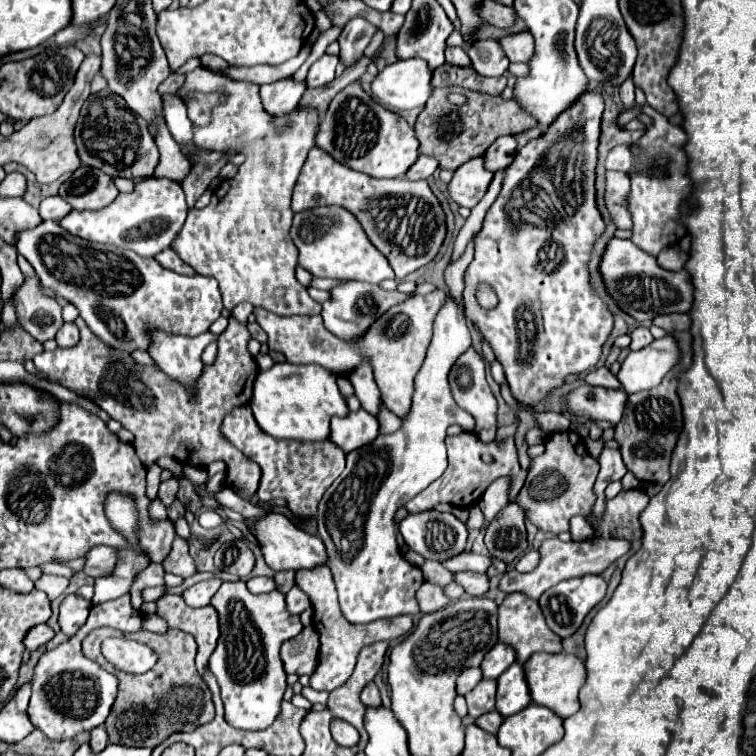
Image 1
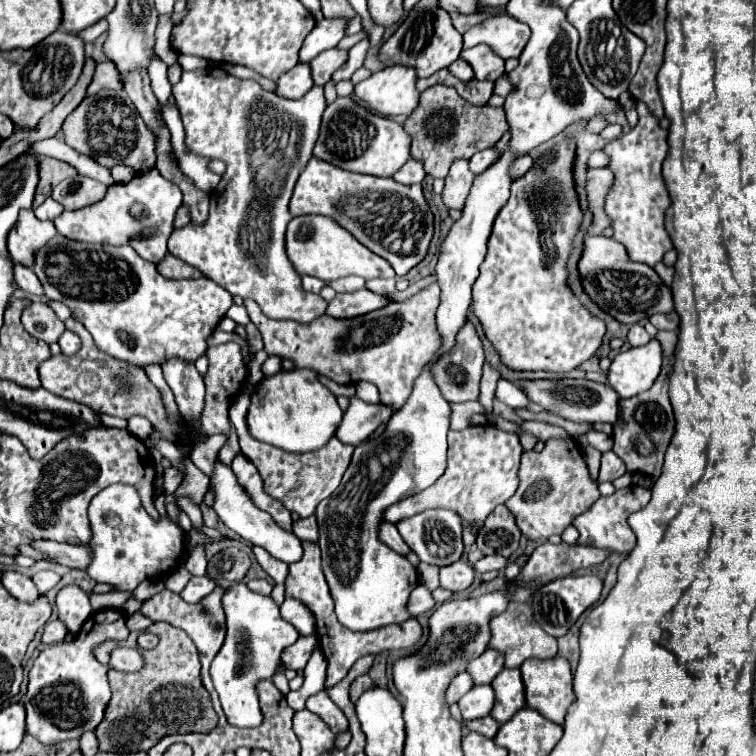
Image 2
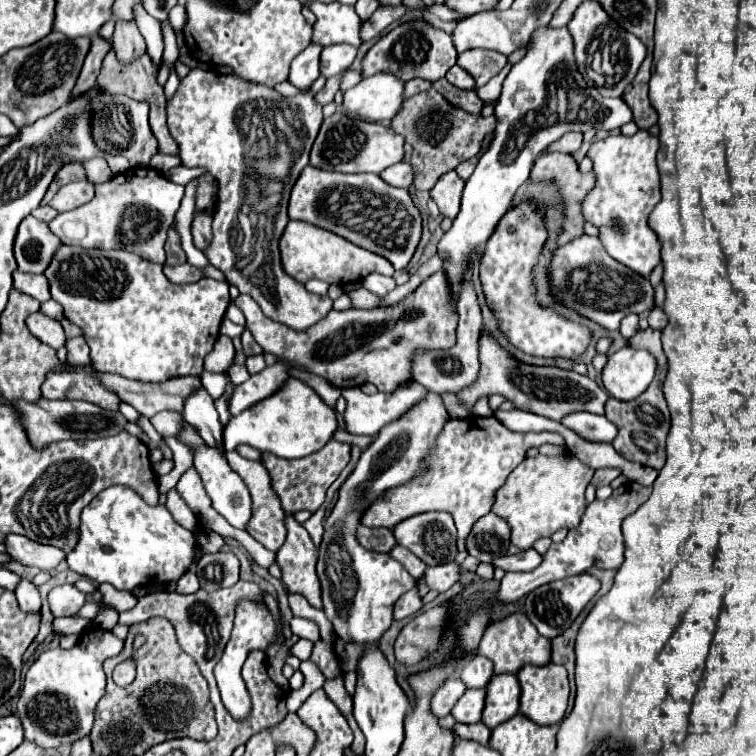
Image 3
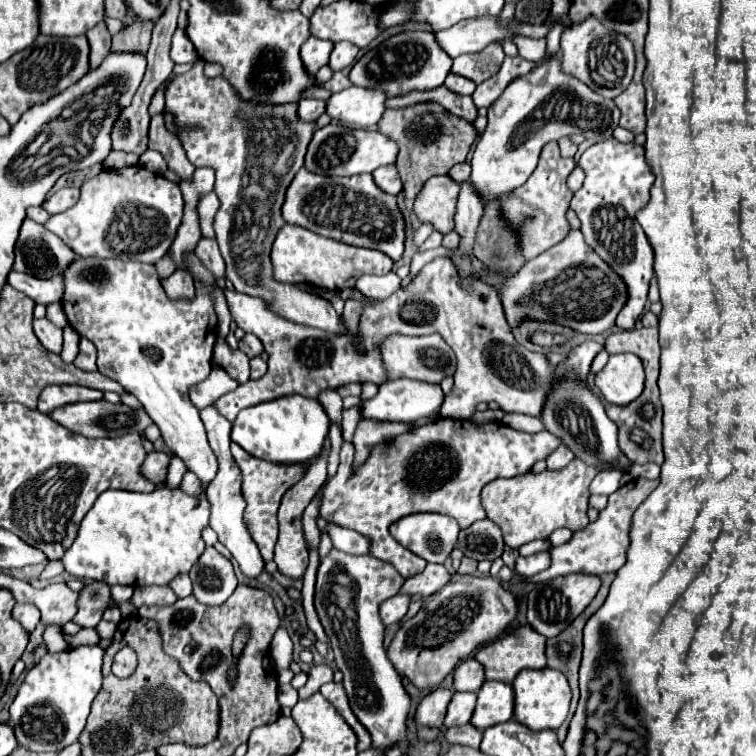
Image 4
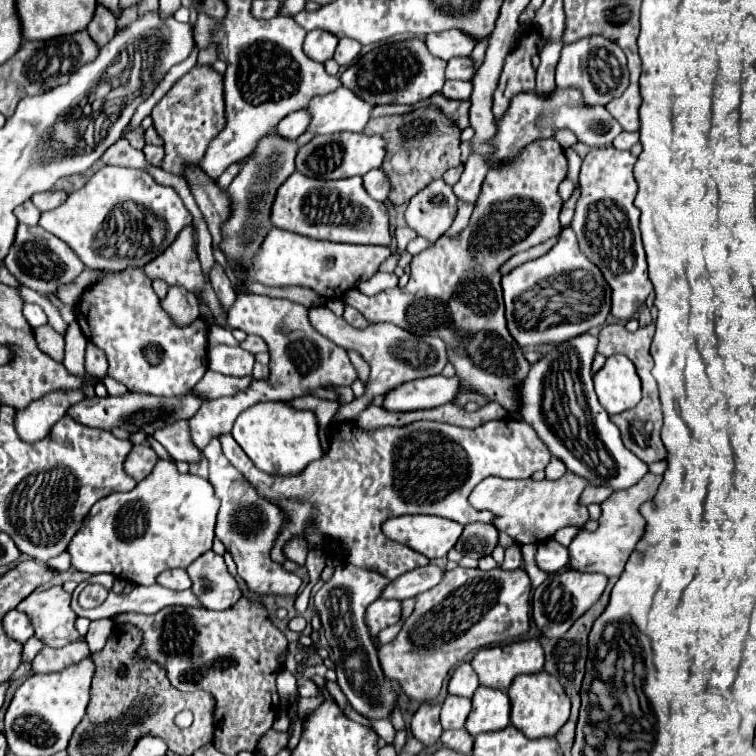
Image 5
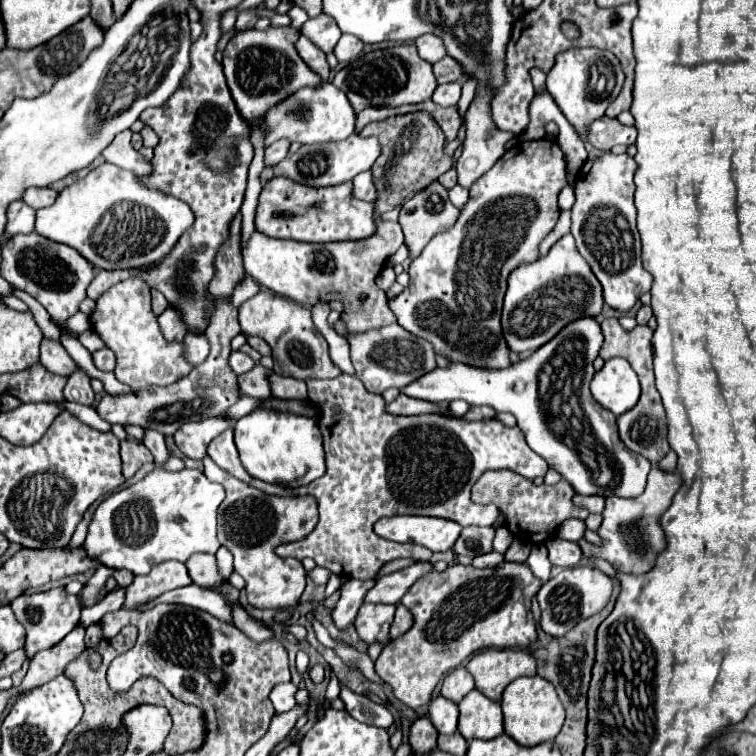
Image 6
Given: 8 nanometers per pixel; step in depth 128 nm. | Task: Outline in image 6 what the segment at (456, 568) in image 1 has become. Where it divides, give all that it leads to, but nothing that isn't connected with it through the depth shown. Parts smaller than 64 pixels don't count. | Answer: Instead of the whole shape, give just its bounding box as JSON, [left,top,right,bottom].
[546,538,584,568]

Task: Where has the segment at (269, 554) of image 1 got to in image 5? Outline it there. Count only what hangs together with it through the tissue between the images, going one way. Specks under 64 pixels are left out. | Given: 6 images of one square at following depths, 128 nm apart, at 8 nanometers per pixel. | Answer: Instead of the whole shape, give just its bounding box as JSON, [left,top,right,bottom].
[78,268,208,462]

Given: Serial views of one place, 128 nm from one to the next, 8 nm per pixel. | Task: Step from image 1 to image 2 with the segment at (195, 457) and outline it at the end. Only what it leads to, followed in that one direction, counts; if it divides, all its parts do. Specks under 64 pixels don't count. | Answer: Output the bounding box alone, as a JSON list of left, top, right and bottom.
[40,318,246,442]

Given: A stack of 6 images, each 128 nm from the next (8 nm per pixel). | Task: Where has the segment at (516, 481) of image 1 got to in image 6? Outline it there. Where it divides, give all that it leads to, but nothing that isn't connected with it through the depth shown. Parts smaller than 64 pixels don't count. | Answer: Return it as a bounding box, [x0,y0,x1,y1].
[208,374,548,580]

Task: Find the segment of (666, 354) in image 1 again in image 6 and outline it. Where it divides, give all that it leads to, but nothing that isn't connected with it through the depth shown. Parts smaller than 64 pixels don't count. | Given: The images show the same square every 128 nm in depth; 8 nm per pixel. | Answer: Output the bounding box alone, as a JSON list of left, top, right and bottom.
[590,358,640,416]

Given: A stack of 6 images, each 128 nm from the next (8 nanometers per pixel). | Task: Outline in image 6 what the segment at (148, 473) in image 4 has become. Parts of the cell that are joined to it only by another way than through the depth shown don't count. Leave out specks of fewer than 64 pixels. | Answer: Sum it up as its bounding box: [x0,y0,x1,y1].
[120,438,152,478]

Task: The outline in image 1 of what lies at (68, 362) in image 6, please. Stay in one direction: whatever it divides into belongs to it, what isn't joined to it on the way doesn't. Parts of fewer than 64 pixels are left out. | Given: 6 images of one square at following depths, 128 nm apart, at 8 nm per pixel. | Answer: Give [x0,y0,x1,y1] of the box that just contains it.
[14,278,64,342]

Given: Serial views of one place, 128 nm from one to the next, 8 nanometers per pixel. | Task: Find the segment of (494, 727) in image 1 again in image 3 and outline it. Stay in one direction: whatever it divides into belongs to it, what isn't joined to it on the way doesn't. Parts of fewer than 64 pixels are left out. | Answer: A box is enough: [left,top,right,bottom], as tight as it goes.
[454,722,490,744]

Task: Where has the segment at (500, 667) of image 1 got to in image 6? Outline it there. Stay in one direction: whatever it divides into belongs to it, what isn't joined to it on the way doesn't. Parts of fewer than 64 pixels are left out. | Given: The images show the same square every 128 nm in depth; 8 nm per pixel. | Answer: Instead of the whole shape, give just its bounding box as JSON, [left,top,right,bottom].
[440,666,474,704]

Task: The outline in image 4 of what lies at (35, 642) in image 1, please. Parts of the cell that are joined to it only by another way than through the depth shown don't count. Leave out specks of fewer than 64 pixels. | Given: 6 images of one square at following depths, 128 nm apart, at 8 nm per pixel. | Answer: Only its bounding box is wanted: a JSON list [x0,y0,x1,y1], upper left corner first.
[72,582,118,628]

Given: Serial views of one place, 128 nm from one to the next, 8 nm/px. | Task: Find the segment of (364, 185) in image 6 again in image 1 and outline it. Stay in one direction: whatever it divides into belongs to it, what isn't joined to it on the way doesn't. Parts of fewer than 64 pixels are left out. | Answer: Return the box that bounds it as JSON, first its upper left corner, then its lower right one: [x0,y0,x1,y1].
[404,156,438,180]

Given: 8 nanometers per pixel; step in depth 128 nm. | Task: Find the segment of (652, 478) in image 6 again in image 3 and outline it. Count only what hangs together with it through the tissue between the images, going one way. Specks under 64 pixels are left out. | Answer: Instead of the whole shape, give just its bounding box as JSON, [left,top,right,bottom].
[498,482,652,602]

